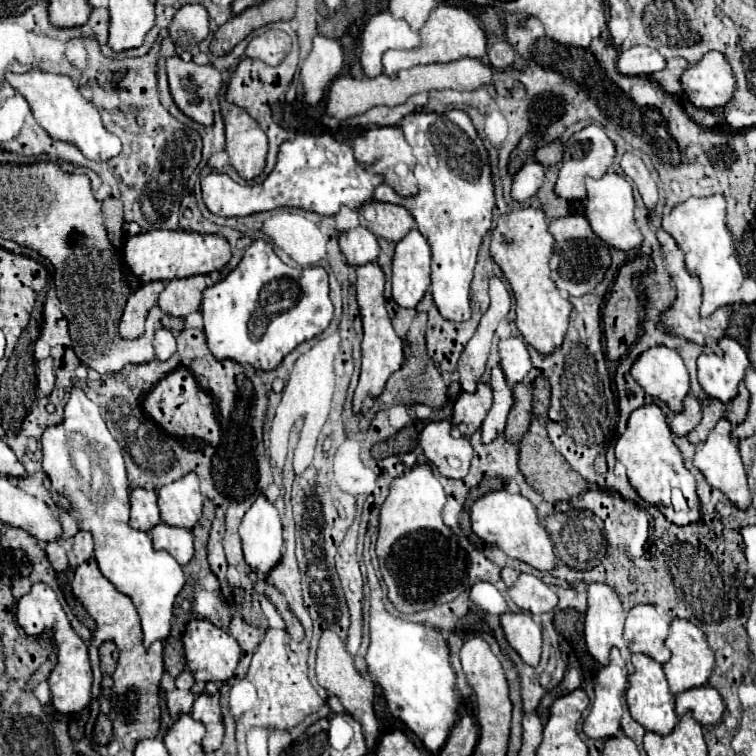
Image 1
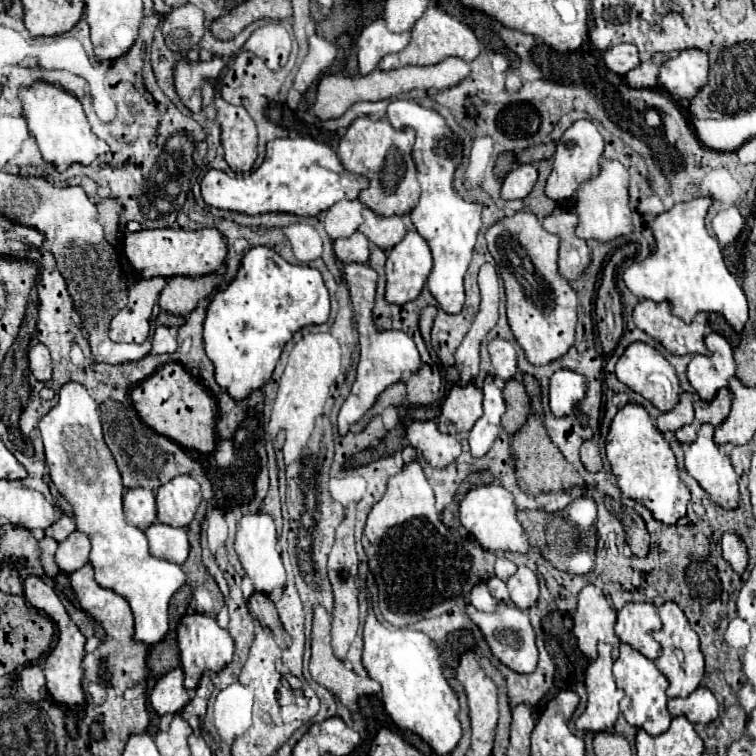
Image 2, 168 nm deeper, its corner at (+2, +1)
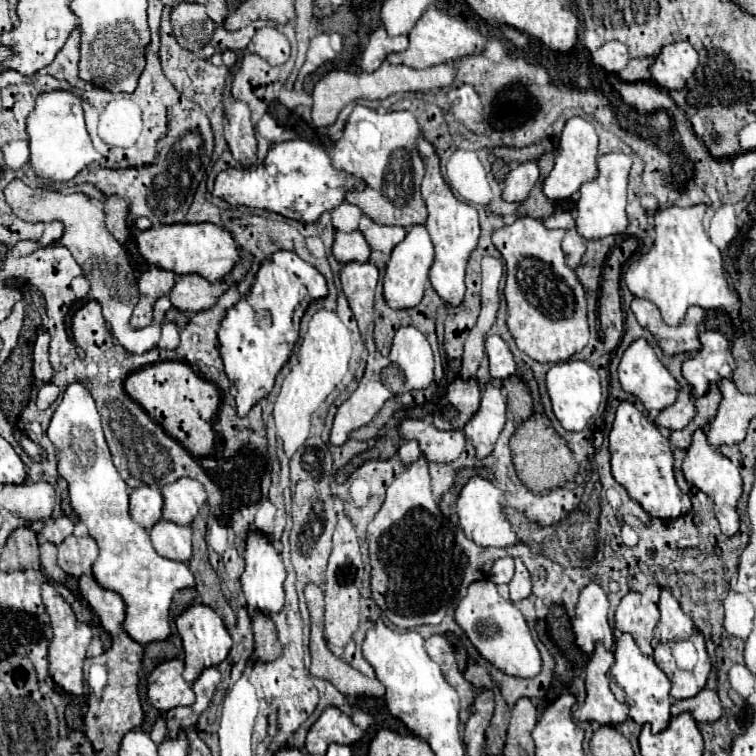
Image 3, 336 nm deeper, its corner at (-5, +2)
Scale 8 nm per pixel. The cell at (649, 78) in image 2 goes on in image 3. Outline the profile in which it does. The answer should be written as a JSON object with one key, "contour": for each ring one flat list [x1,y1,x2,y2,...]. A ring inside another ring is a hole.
{"contour":[[641,57,641,59,631,59,625,69,621,69,617,75,623,81,649,81,649,65,653,63,653,57]]}

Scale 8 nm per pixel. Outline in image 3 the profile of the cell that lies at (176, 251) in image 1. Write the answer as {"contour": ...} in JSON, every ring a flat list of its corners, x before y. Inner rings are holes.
{"contour":[[175,223,175,225,163,225,159,229,147,229,139,233,137,245,139,245,139,253,151,265,169,269,177,275,197,273,211,283,227,275,239,261,239,249,231,233,213,223]]}

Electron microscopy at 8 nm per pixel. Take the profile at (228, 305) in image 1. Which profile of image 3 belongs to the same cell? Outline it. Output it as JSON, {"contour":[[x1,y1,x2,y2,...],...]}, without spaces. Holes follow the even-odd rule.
{"contour":[[281,251,265,259,251,293,227,311,219,329,219,343,239,417,245,417,249,409,273,389,277,373,293,355,293,347,299,339,299,321,307,305,325,295,325,277,295,253]]}

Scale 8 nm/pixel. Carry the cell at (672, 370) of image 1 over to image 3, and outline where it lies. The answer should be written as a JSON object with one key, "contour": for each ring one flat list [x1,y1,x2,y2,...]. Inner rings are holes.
{"contour":[[637,339,625,349,619,363,619,383,623,391,635,395,647,411,661,411,667,405,671,405,677,397,677,381,671,377,665,365,657,359,655,351,647,345,645,339]]}

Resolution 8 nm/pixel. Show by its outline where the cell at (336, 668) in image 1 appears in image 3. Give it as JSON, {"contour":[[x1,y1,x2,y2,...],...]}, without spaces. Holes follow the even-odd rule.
{"contour":[[307,583,305,585,305,599,307,599,307,609,311,615,311,635,309,635,309,651,311,651,311,675,319,677,319,679,327,679,331,681,343,695,371,695,371,697,383,697,385,695,385,687,379,679,369,679,367,675,359,673,357,669,353,669,351,665,347,665,345,661,341,661,339,657,335,657,329,649,327,649,327,641,323,635,323,591,315,585,315,583]]}

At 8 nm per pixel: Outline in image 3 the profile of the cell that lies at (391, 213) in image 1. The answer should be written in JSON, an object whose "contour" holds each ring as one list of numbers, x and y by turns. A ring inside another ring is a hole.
{"contour":[[361,217,359,221,359,231,363,233,363,237,367,239,371,249,383,251,385,255,389,255,393,251,393,247,397,243,403,241,405,237,405,229,403,227,387,227,387,225,377,225,373,223,369,217]]}

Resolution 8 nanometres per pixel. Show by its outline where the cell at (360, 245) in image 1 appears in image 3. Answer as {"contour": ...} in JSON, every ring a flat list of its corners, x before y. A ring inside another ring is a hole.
{"contour":[[337,231,331,253,339,263,349,263,349,261,365,263,365,261,369,261,371,249,359,231,351,231,351,233]]}

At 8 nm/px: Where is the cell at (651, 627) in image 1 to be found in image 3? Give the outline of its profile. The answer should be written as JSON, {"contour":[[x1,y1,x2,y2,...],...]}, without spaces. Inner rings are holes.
{"contour":[[629,591,617,611,615,611,615,629,629,633,643,655,651,655,651,639,653,629,659,621,659,611,655,603,643,603,637,591]]}

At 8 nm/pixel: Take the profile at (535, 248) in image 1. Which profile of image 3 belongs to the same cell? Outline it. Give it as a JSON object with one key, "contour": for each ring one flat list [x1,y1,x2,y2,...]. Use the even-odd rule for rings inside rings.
{"contour":[[519,217,513,225,501,227,493,233,493,245,499,249,507,265,507,281,505,281,503,295,507,301,509,333,513,335,517,347,539,363,567,361,575,353,579,353,589,341,585,291,575,271,565,263,561,239,563,239,561,229,545,229,543,221,533,219,533,217]]}

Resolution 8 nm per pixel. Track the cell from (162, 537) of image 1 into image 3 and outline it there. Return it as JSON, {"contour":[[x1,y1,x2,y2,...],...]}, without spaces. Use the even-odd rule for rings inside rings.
{"contour":[[159,521,151,529,151,541,161,557,183,563,191,557,191,527]]}

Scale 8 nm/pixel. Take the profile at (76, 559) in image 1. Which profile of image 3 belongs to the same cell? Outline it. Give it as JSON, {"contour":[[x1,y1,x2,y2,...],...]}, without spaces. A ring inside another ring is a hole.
{"contour":[[69,535,63,543,57,545,57,549,59,549,59,555,57,555,59,567,73,577,91,573,91,565,99,555,95,539,91,539,89,535,85,537]]}

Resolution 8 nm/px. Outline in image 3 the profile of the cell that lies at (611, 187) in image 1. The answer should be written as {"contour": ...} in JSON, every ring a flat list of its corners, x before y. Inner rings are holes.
{"contour":[[607,153,597,157,597,177,583,183,577,201,577,233,583,239,603,239,623,233,627,227,625,203,627,203,627,177,631,169,631,157,625,153]]}

